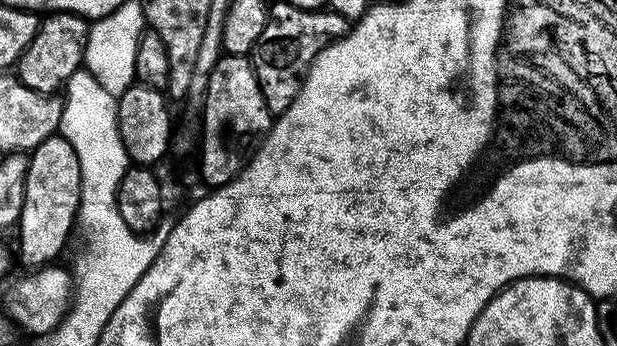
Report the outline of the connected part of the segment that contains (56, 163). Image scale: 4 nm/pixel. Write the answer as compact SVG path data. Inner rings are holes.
M59 134L48 136L29 156L25 179L25 197L19 221L21 228L21 260L26 269L49 266L65 248L69 235L74 235L77 207L81 204L81 167L71 146Z

